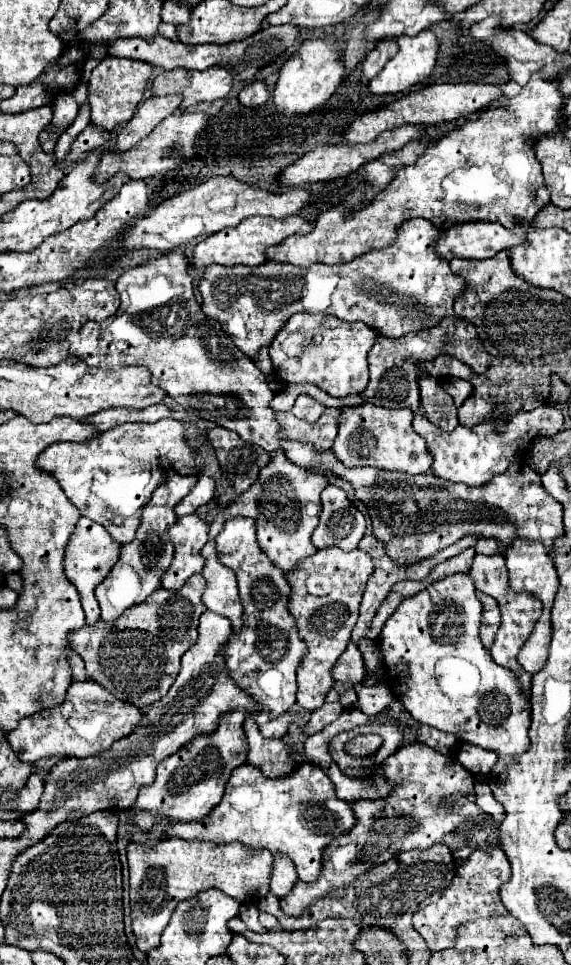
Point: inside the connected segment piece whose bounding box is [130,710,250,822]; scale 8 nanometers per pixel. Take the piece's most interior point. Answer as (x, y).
(188, 784)

